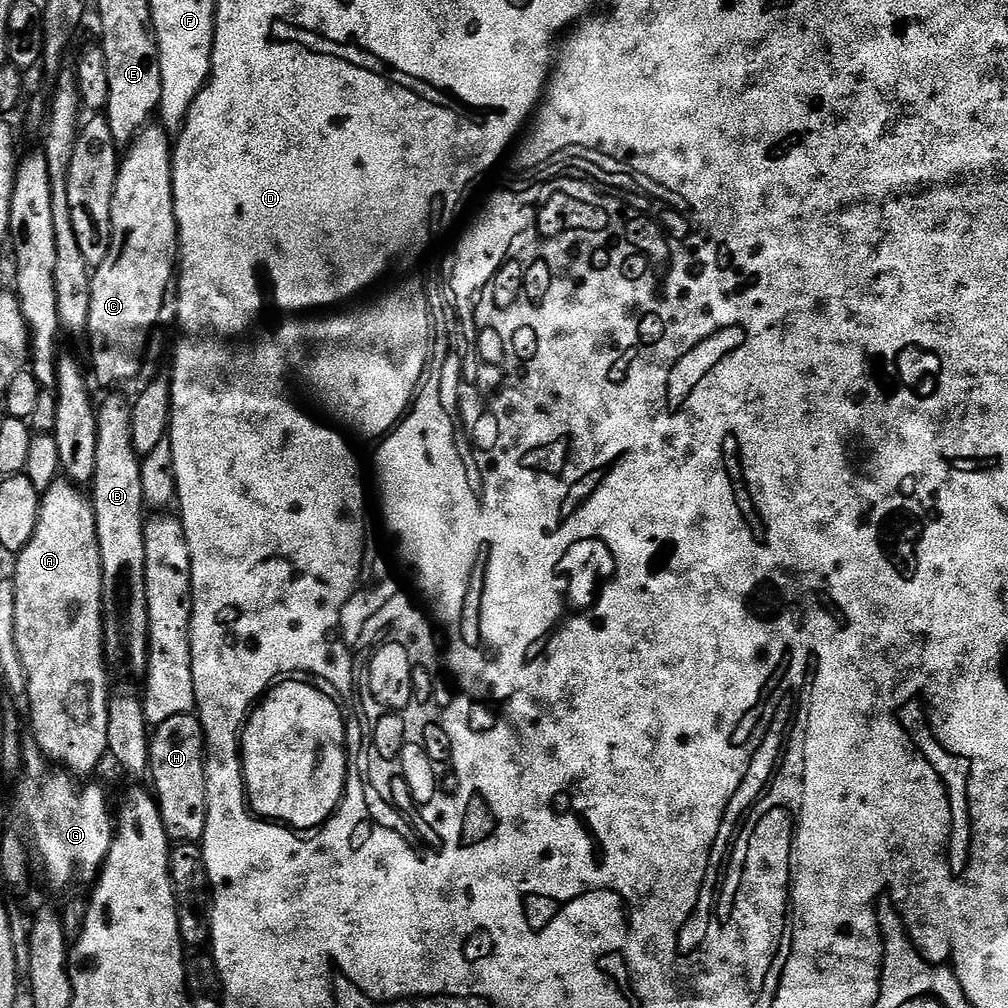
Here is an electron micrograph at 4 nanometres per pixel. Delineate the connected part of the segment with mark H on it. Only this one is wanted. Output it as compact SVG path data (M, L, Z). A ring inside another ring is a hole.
M178 714L174 718L166 718L166 722L151 729L148 741L148 766L153 784L151 787L154 789L162 826L169 841L203 841L206 826L205 755L204 727L195 715Z

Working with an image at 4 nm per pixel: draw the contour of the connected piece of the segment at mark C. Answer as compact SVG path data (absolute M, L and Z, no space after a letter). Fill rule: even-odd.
M152 122L136 133L116 170L116 185L110 202L108 243L104 257L91 273L89 324L86 340L92 343L92 368L100 384L135 381L149 333L157 327L168 283L174 280L174 257L178 252L176 215L172 213L172 146L169 133Z

